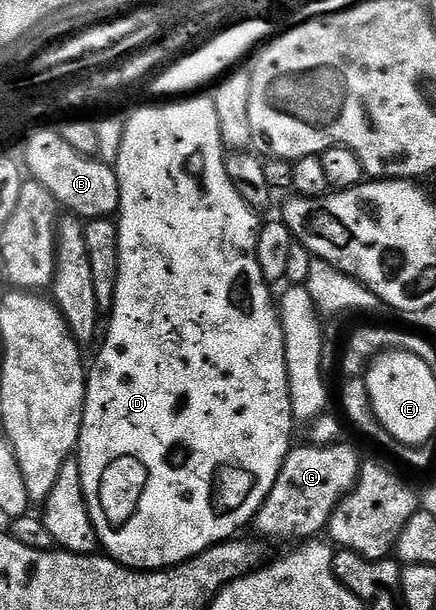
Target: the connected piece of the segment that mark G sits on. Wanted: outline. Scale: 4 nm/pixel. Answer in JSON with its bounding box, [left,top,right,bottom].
[255,442,363,541]

